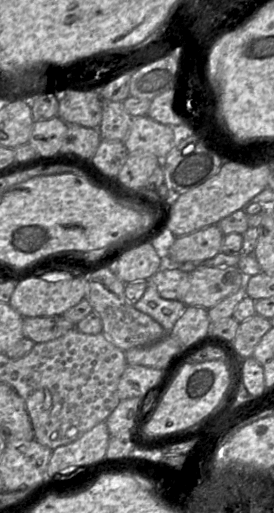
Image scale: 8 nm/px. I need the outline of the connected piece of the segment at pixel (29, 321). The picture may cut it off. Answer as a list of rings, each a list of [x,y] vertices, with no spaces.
[[[62,315],[24,318],[22,325],[24,337],[32,340],[35,344],[57,339],[74,328],[75,325]]]

